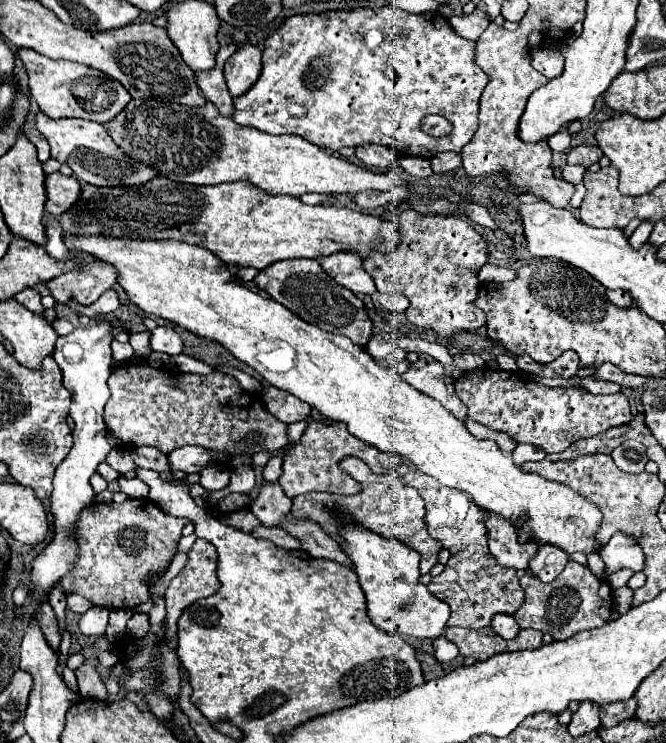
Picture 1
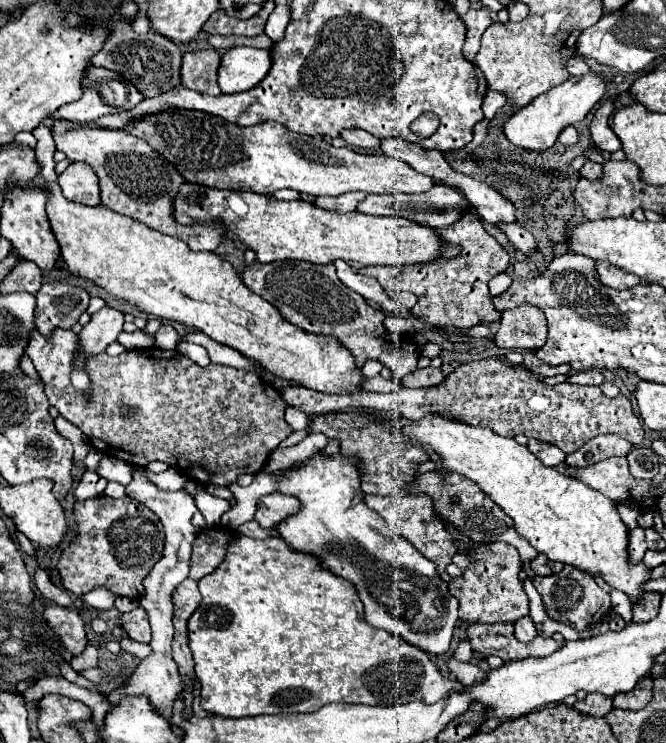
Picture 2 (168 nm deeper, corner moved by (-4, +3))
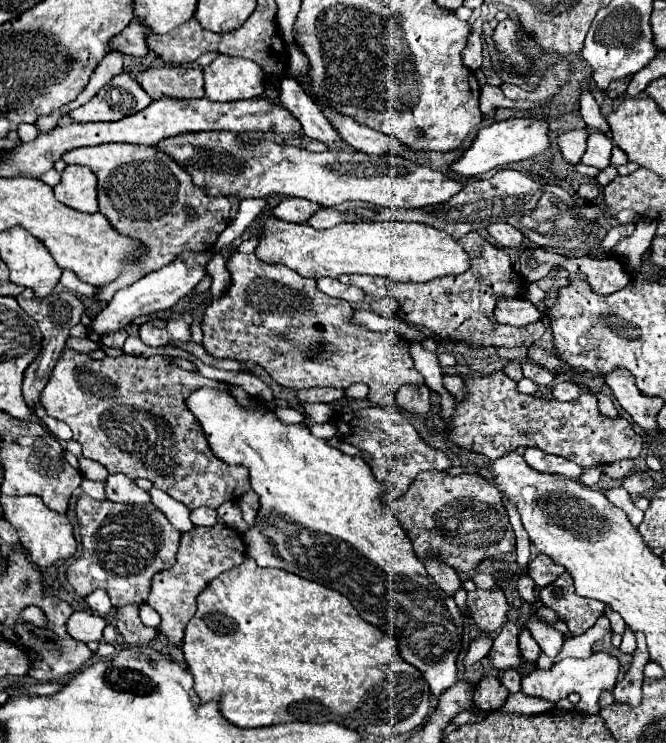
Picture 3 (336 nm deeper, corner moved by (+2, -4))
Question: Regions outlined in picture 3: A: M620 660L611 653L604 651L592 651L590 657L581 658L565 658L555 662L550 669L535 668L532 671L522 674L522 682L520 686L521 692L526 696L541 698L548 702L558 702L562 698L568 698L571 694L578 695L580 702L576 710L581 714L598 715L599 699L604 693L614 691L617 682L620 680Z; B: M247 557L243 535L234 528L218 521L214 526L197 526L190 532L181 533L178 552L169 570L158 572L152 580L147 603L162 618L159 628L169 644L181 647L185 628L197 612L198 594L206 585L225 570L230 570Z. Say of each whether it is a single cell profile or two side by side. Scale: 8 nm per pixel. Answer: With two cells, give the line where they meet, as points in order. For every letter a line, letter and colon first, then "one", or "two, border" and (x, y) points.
A: one
B: one

